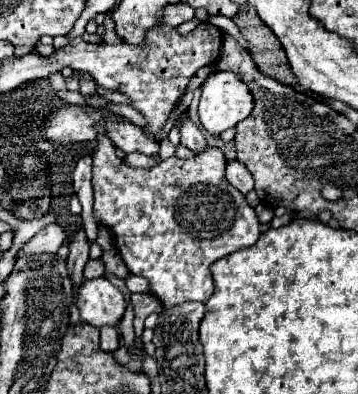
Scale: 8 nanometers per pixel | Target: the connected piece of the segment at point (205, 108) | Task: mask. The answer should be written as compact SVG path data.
M231 71L215 73L201 85L199 119L209 133L219 135L225 129L235 127L249 117L251 111L253 95L239 75Z

